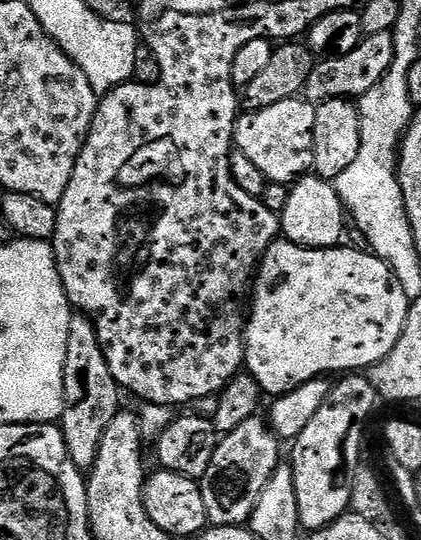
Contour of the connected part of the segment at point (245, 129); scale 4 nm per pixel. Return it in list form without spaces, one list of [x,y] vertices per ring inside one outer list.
[[[297,97],[274,103],[272,107],[263,107],[263,111],[242,112],[235,122],[236,152],[247,155],[247,159],[263,171],[266,182],[292,186],[294,181],[306,176],[313,168],[313,132],[317,112],[314,102]]]

